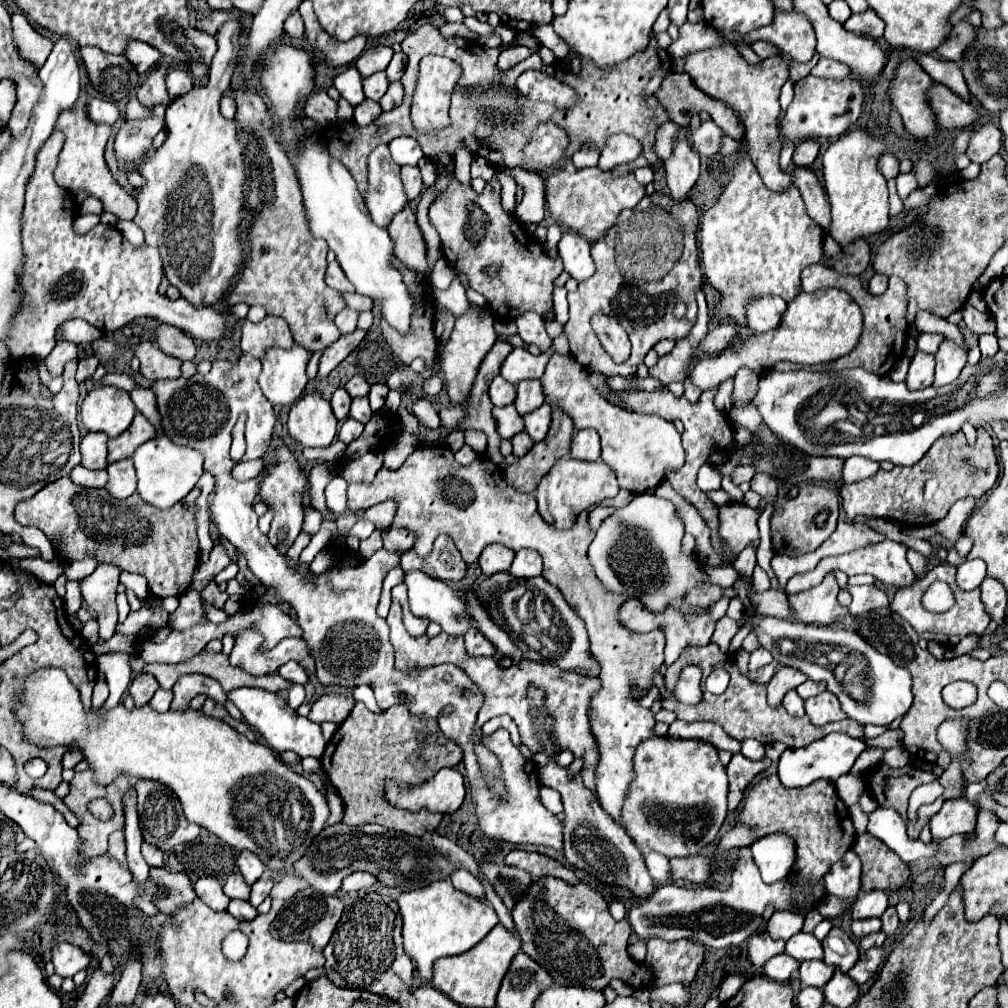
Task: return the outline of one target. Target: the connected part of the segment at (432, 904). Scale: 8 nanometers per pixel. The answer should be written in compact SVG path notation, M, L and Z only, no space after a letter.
M435 880L429 886L401 892L397 904L403 918L405 952L417 962L417 970L423 982L431 980L431 968L437 958L471 950L499 924L491 904L465 892L457 892L449 880Z

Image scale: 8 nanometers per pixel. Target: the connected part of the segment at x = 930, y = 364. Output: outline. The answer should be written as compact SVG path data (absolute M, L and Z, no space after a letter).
M917 352L911 360L909 372L907 372L907 388L909 390L919 390L927 388L933 384L933 370L935 370L935 358L925 352Z

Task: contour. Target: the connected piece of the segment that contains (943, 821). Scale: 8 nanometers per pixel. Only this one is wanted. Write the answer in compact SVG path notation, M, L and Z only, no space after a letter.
M951 798L943 802L941 810L931 816L929 826L933 838L949 838L953 834L965 834L975 830L977 810L965 798Z

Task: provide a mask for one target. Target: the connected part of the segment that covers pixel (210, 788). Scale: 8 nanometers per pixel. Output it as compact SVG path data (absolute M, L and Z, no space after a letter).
M39 668L31 672L23 682L23 692L19 692L17 696L19 700L15 702L13 712L29 744L37 748L65 746L71 752L79 750L83 754L83 760L93 770L95 782L101 786L111 784L119 776L127 776L135 780L155 780L171 788L183 804L189 822L207 828L211 834L219 836L223 842L237 850L253 852L261 862L269 862L271 870L283 870L285 866L295 864L295 860L303 856L307 842L313 840L325 826L329 806L315 784L281 762L269 746L249 742L223 720L217 720L193 708L167 710L161 714L149 704L143 704L127 710L123 702L119 702L109 712L93 706L85 710L79 698L79 690L71 684L61 668Z

